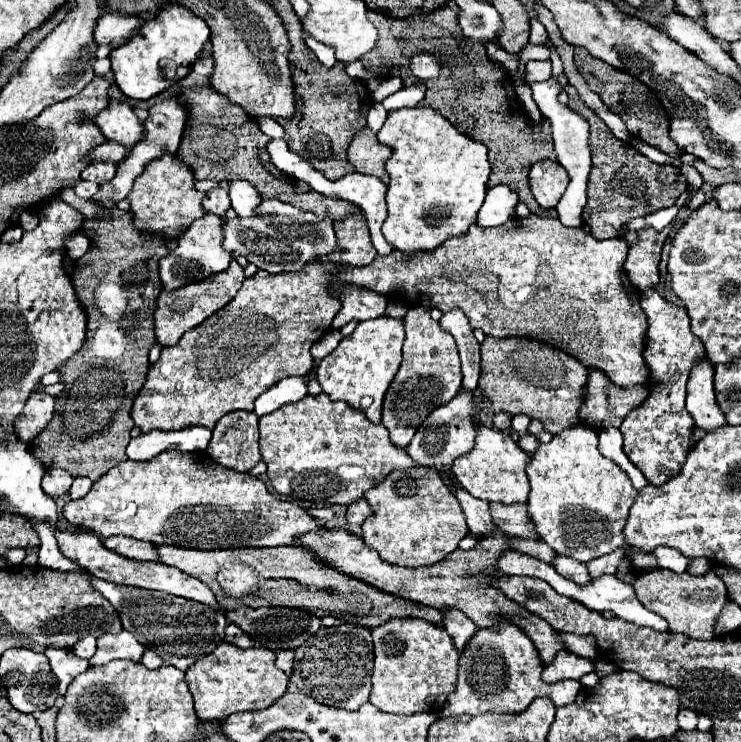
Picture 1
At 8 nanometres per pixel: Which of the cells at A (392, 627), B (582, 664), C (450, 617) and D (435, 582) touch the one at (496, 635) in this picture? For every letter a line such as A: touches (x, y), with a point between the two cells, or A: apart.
A: touches (455, 683)
B: touches (556, 681)
C: touches (468, 639)
D: touches (517, 627)

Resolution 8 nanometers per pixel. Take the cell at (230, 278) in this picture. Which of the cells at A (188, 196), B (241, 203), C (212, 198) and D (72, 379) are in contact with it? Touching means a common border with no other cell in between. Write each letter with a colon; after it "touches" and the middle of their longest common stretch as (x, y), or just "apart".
A: apart
B: apart
C: apart
D: touches (153, 317)

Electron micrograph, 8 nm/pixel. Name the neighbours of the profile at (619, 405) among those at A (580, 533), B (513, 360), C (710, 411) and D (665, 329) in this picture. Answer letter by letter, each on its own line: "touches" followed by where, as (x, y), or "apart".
A: touches (588, 426)
B: touches (583, 396)
C: apart
D: touches (638, 405)

